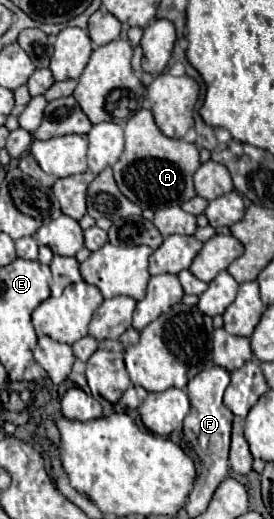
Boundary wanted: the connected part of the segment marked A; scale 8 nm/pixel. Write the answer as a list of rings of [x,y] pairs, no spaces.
[[[138,110],[124,128],[126,148],[114,164],[114,178],[120,192],[140,208],[158,210],[164,206],[180,206],[196,196],[192,176],[200,166],[198,148],[186,140],[168,138],[160,132],[150,110]]]

